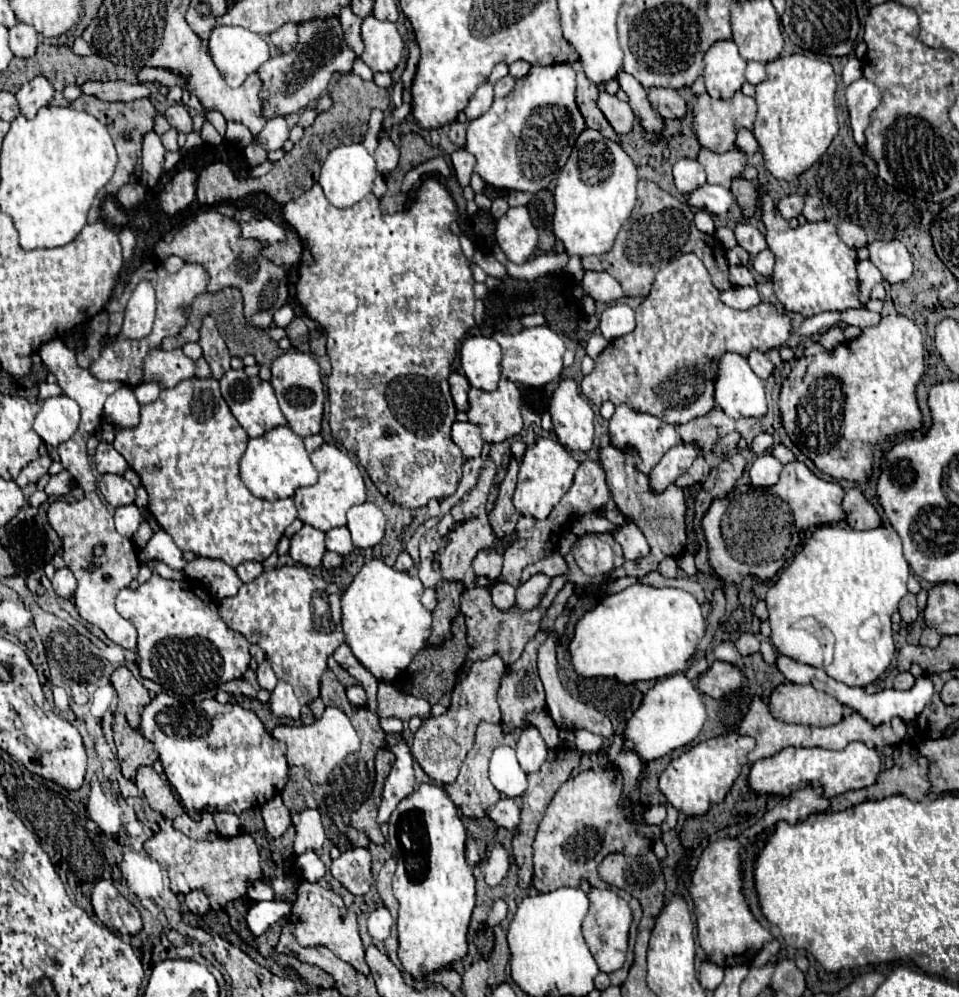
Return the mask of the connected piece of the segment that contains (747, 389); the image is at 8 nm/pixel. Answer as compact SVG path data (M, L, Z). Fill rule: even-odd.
M726 351L716 369L716 379L714 379L714 399L718 407L732 419L740 417L764 417L766 415L766 397L764 397L764 381L750 369L748 361L738 355Z

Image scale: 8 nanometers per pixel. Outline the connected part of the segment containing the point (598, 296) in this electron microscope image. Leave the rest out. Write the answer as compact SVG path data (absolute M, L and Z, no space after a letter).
M586 271L582 279L582 287L586 295L590 295L596 303L612 303L624 297L620 283L608 275L608 273L598 273L598 271Z

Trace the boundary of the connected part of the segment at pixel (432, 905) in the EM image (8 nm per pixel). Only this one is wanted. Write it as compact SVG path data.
M420 785L418 791L408 795L392 813L388 821L388 835L390 843L394 847L396 861L396 873L392 879L394 897L400 903L398 911L398 957L402 961L404 971L412 979L428 977L440 969L450 969L452 963L464 959L468 955L468 927L472 909L476 903L476 879L472 875L472 869L468 867L464 859L464 843L466 843L466 829L460 821L460 813L454 807L452 799L444 793L444 789L436 785Z

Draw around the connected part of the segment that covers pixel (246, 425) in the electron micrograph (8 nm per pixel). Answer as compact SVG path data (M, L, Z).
M230 369L220 379L220 389L222 389L222 397L228 403L232 415L238 419L238 423L250 437L258 437L272 427L286 425L286 419L274 397L274 389L268 381L262 381L260 377L248 377L244 369Z

